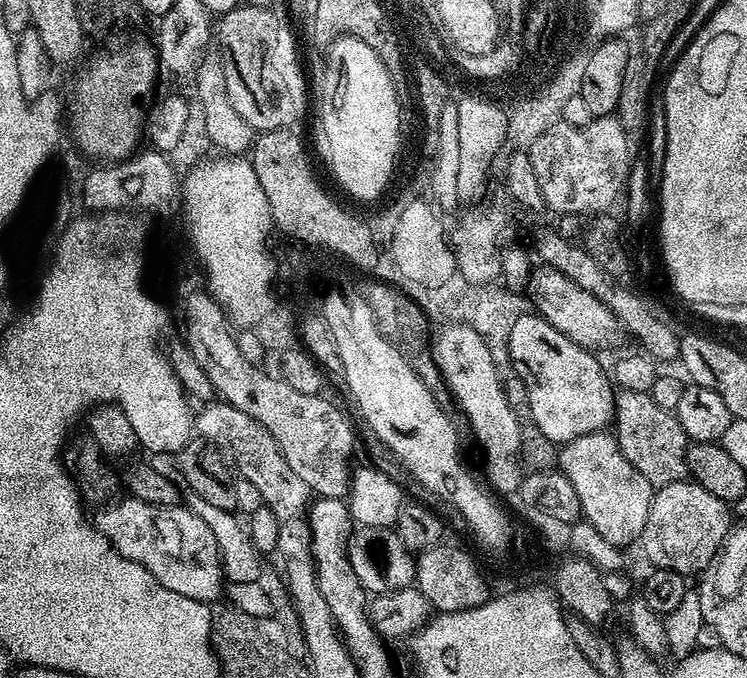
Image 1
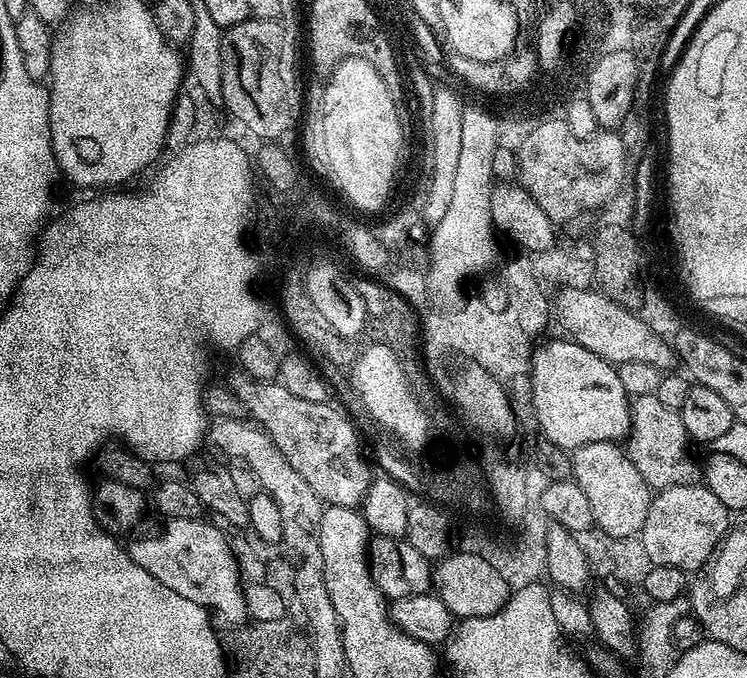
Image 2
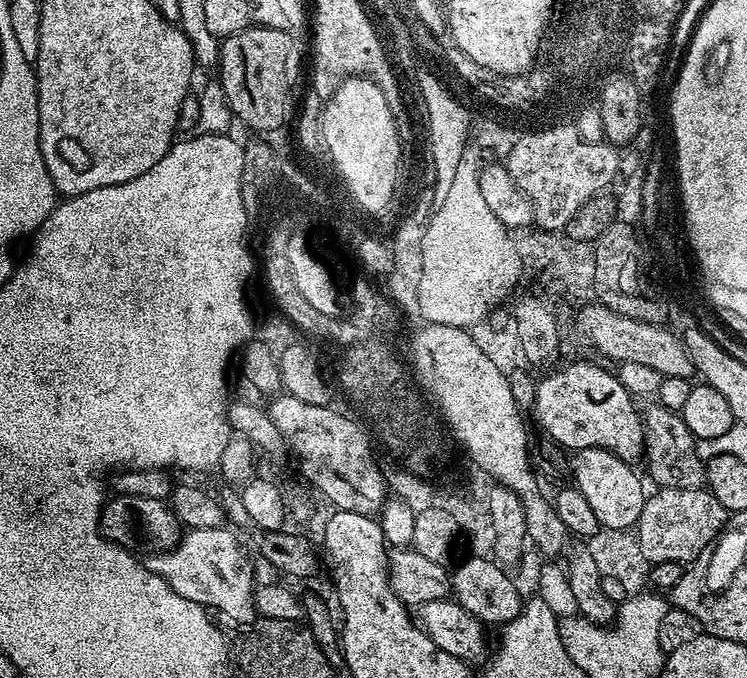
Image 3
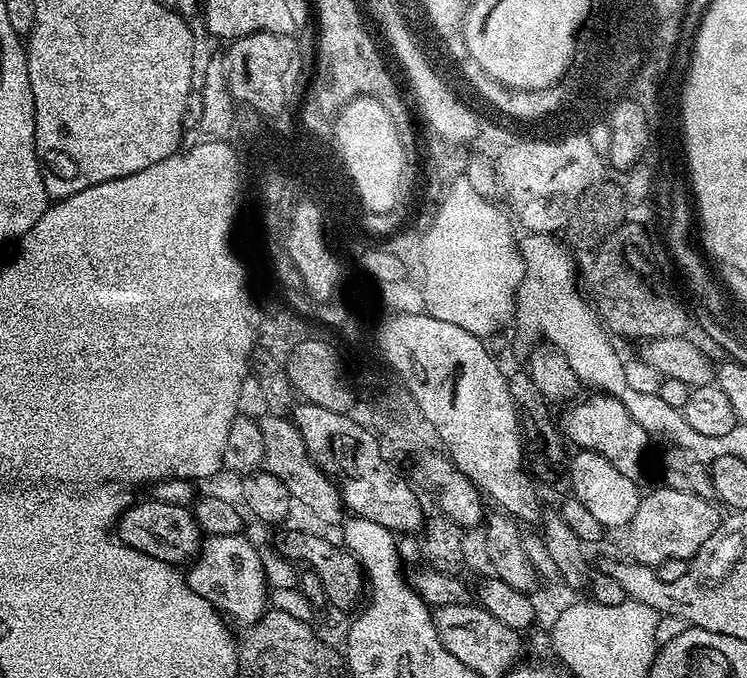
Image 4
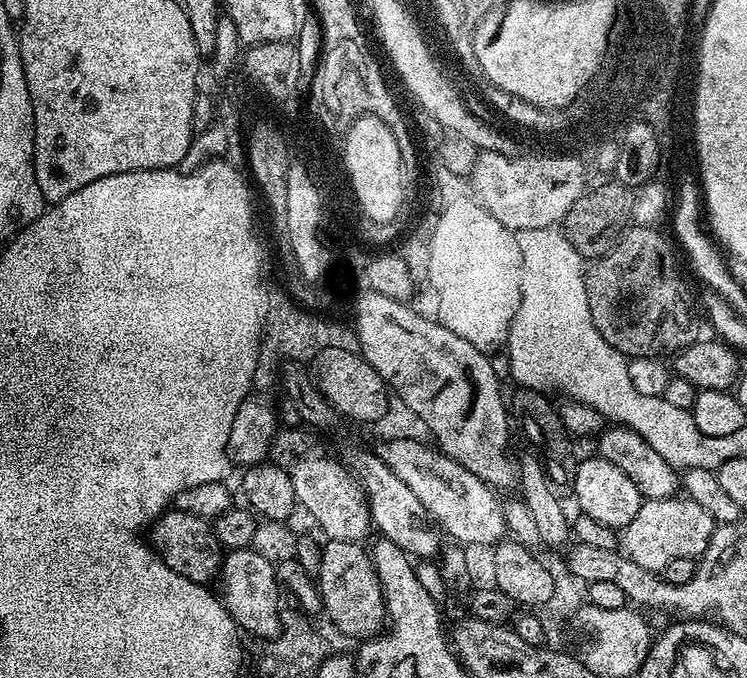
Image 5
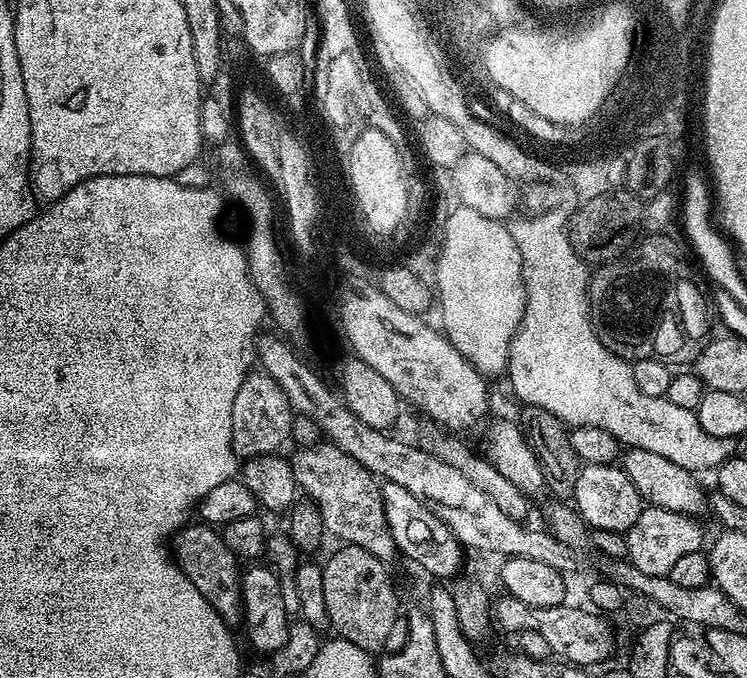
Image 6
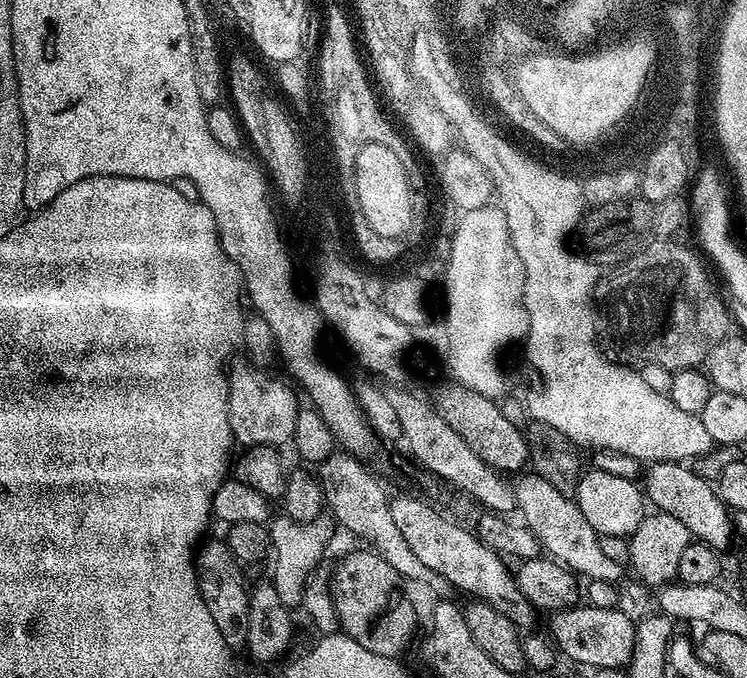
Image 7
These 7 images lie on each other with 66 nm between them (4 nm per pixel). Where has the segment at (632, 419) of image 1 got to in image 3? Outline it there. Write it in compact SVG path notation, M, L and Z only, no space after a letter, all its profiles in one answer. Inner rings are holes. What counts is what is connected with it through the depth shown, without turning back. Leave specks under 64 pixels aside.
M659 402L653 408L643 409L644 454L642 464L648 467L647 479L653 480L656 488L677 488L678 490L694 490L705 487L705 461L696 453L698 443L690 434L686 422L678 412L666 410Z

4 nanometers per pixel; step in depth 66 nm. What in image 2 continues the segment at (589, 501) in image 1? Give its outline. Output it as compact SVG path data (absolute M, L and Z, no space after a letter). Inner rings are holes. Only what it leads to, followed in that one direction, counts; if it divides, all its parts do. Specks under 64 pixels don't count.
M590 442L581 448L571 449L570 459L571 479L576 480L586 493L590 510L594 510L595 527L615 537L637 535L646 522L654 492L642 474L634 470L634 462L630 462L627 451L616 442Z

